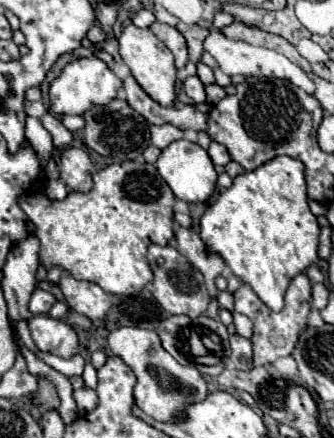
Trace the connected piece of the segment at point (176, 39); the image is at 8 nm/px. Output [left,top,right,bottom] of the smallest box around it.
[151,22,187,70]

